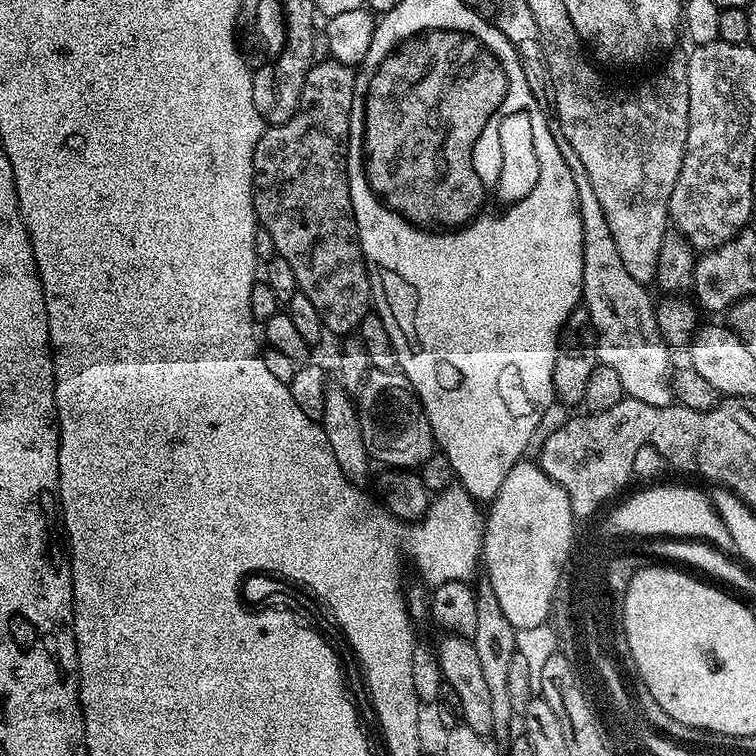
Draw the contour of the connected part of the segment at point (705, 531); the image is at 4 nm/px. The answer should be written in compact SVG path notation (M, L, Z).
M648 486L636 492L640 497L640 508L644 508L644 513L648 513L644 520L639 519L639 525L648 528L648 538L691 538L694 541L707 541L717 550L724 552L725 556L740 556L738 546L734 546L734 538L730 538L722 518L705 493L703 496L696 488L656 487L660 486Z

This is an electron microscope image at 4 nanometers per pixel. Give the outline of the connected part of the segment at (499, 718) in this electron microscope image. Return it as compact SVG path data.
M486 582L481 583L481 588L477 587L475 593L478 623L474 625L474 634L470 639L474 650L478 650L478 662L482 666L482 674L490 689L490 706L494 713L492 732L497 737L504 735L507 737L513 731L511 728L514 709L510 702L510 686L506 686L506 681L510 674L510 658L514 658L516 653L518 629L510 626L510 622L506 622L506 614L502 614L502 606L498 598L494 598L494 590L490 585Z

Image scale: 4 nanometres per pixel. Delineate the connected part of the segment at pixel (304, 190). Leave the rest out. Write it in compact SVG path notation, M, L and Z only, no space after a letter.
M324 58L321 64L313 63L306 74L306 82L302 82L302 94L296 107L296 113L284 124L273 124L265 127L264 132L258 138L258 146L254 150L254 162L252 163L252 201L256 218L261 229L268 231L268 236L272 239L275 255L286 258L290 262L290 267L294 269L296 287L306 298L310 298L314 310L318 310L318 318L323 322L325 329L332 332L336 338L343 338L355 333L364 316L370 310L372 298L372 287L368 281L368 261L364 258L364 251L358 238L356 229L356 219L352 213L352 203L350 202L350 186L348 185L348 131L350 130L350 110L354 102L354 82L356 81L356 68L350 64L343 64L331 58Z

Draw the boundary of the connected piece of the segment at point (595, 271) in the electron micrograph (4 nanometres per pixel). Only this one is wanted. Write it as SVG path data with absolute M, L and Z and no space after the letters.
M555 116L549 117L547 122L550 135L554 136L554 143L561 151L562 158L566 161L566 166L571 168L571 178L575 184L575 194L578 198L579 217L582 221L582 274L583 290L581 301L585 312L588 313L591 331L596 331L596 344L594 351L596 359L601 364L610 366L618 373L618 379L622 382L622 390L629 400L646 402L650 406L659 408L671 408L674 404L672 394L672 374L674 363L669 345L660 335L660 328L656 325L656 313L654 302L652 304L650 296L641 281L633 278L632 275L622 266L621 256L617 252L610 228L606 223L606 216L602 213L602 206L599 205L598 198L595 197L594 188L590 185L590 178L587 177L586 168L579 161L578 154L574 151L562 132L560 120Z

